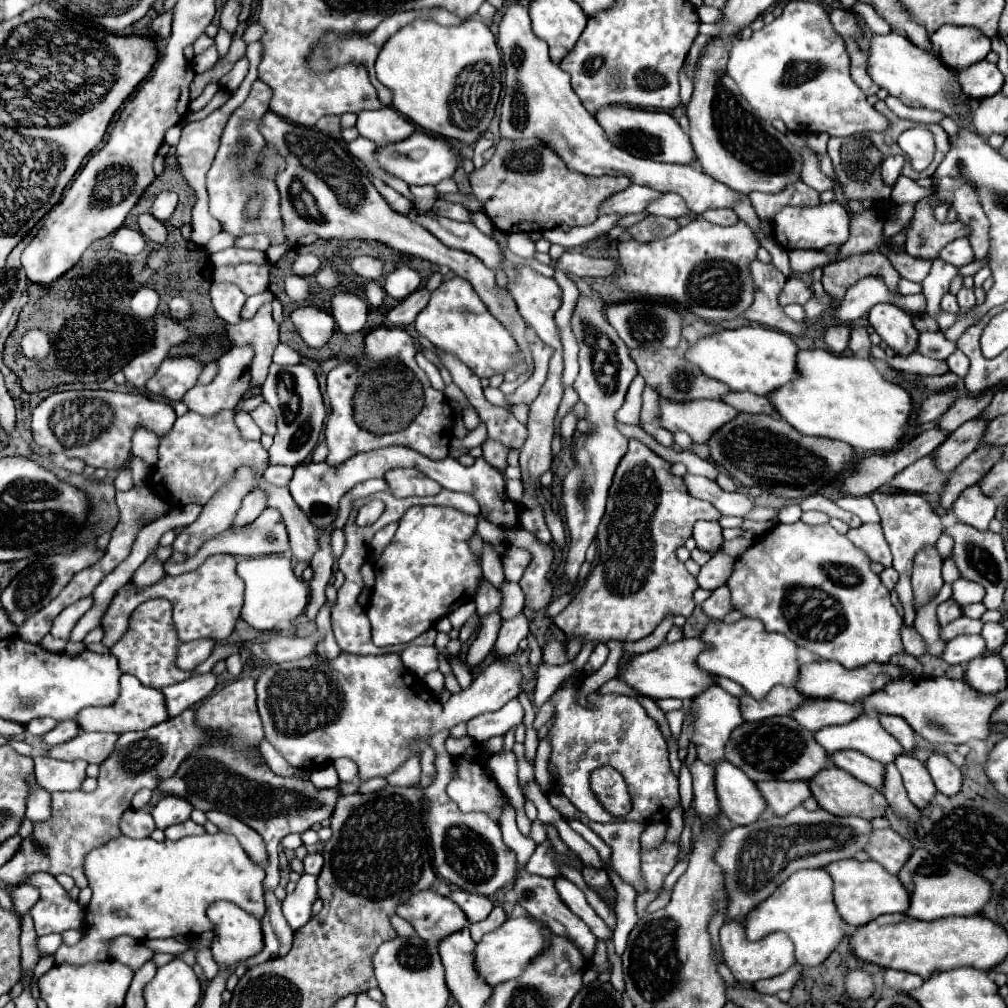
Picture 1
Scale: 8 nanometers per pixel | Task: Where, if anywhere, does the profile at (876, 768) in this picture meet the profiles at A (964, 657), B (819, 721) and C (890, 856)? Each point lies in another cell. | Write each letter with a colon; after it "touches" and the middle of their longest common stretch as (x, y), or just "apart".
A: apart
B: apart
C: apart

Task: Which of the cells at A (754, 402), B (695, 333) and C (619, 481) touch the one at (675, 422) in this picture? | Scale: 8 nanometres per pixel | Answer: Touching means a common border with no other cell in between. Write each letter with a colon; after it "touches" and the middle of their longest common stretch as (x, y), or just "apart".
A: touches (729, 404)
B: touches (690, 399)
C: apart

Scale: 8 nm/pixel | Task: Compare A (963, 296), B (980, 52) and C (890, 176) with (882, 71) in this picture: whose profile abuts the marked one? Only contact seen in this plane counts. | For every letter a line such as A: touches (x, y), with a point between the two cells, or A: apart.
A: apart
B: touches (943, 62)
C: apart

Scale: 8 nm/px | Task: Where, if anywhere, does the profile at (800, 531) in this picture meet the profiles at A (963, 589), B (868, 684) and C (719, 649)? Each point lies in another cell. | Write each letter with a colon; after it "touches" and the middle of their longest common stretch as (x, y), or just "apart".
A: apart
B: touches (851, 668)
C: touches (774, 631)

